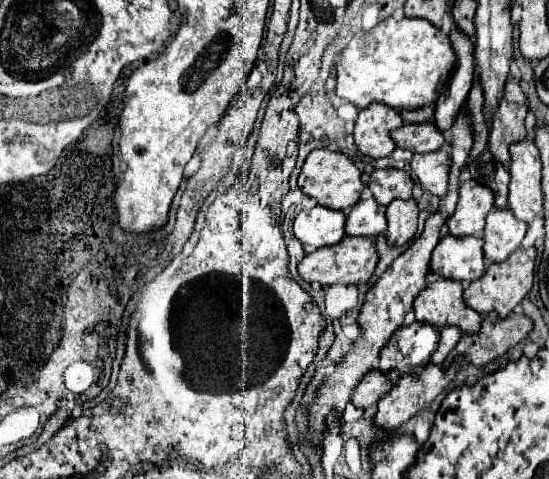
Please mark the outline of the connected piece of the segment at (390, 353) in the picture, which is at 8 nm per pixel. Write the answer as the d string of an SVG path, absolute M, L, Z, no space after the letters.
M396 330L392 334L392 338L380 350L380 372L384 372L384 374L392 368L396 368L400 372L408 372L408 366L404 364L402 356L400 356L400 348L398 348L398 338L400 336L402 336L402 330Z

